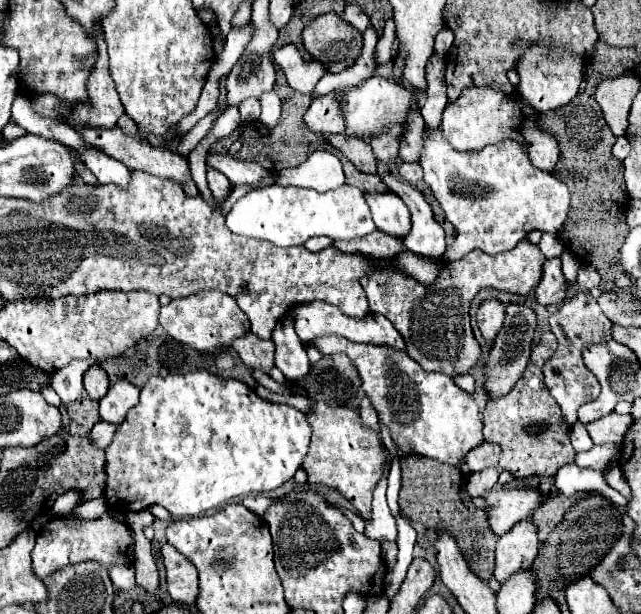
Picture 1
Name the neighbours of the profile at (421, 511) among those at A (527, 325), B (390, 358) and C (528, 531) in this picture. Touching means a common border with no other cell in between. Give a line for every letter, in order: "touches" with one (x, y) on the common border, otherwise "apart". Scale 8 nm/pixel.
A: apart
B: touches (430, 458)
C: touches (494, 554)

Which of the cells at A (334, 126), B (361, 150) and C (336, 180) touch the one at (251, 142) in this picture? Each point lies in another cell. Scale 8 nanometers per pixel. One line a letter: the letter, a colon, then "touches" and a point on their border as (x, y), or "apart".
A: touches (306, 124)
B: touches (330, 143)
C: touches (305, 160)

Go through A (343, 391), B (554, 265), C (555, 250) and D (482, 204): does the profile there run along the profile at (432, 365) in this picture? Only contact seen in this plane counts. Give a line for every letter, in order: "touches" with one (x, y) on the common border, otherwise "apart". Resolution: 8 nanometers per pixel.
A: apart
B: touches (541, 273)
C: touches (542, 252)
D: touches (484, 252)

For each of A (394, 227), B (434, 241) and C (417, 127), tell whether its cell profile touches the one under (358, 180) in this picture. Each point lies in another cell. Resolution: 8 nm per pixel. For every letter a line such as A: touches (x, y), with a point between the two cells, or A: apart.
A: touches (376, 192)
B: touches (384, 183)
C: apart

